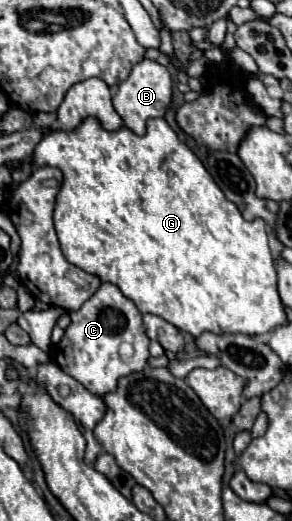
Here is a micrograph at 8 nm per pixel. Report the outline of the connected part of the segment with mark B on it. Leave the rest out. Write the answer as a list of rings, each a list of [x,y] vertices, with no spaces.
[[[144,59],[138,65],[134,65],[130,77],[120,83],[116,95],[114,95],[114,109],[122,117],[124,127],[134,131],[136,135],[144,135],[146,121],[150,118],[163,117],[172,100],[172,78],[168,69],[156,61]]]

